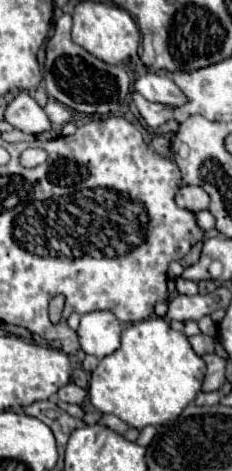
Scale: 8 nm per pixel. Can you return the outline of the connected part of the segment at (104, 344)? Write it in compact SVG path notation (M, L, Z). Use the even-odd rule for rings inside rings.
M93 311L81 315L81 325L77 329L81 349L87 355L103 359L119 349L121 323L111 311Z

